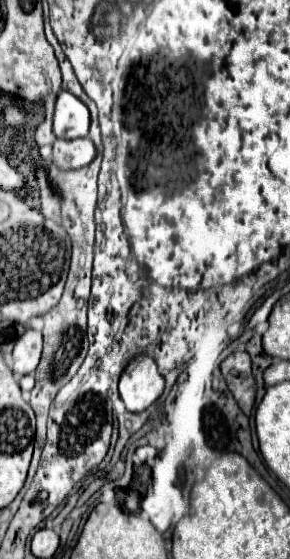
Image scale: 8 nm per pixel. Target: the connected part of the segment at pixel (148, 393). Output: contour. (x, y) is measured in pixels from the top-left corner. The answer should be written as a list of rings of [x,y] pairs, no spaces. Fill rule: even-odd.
[[[148,355],[134,357],[120,377],[120,399],[132,413],[148,409],[162,391],[164,377],[158,373],[156,361]]]

